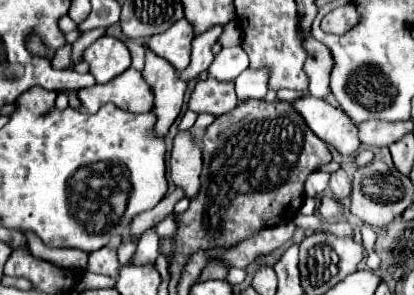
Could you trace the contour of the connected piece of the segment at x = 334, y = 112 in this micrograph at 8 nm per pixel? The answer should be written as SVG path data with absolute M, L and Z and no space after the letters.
M303 95L291 105L305 119L307 127L327 145L333 145L339 153L353 155L359 149L361 141L357 137L355 123L341 109L313 95Z

